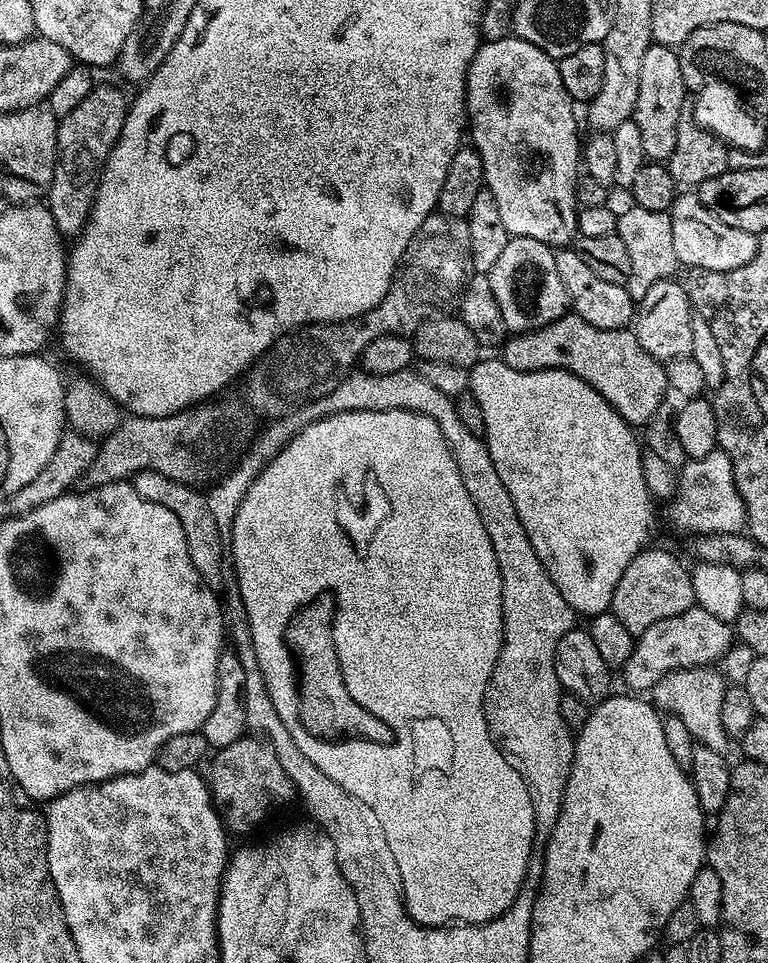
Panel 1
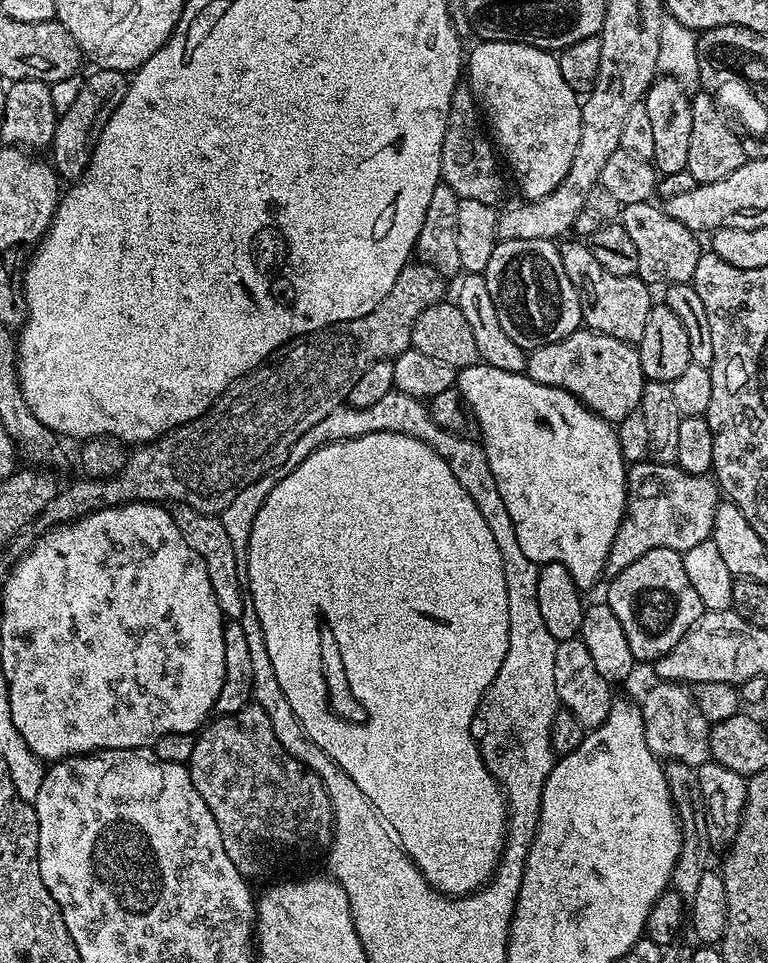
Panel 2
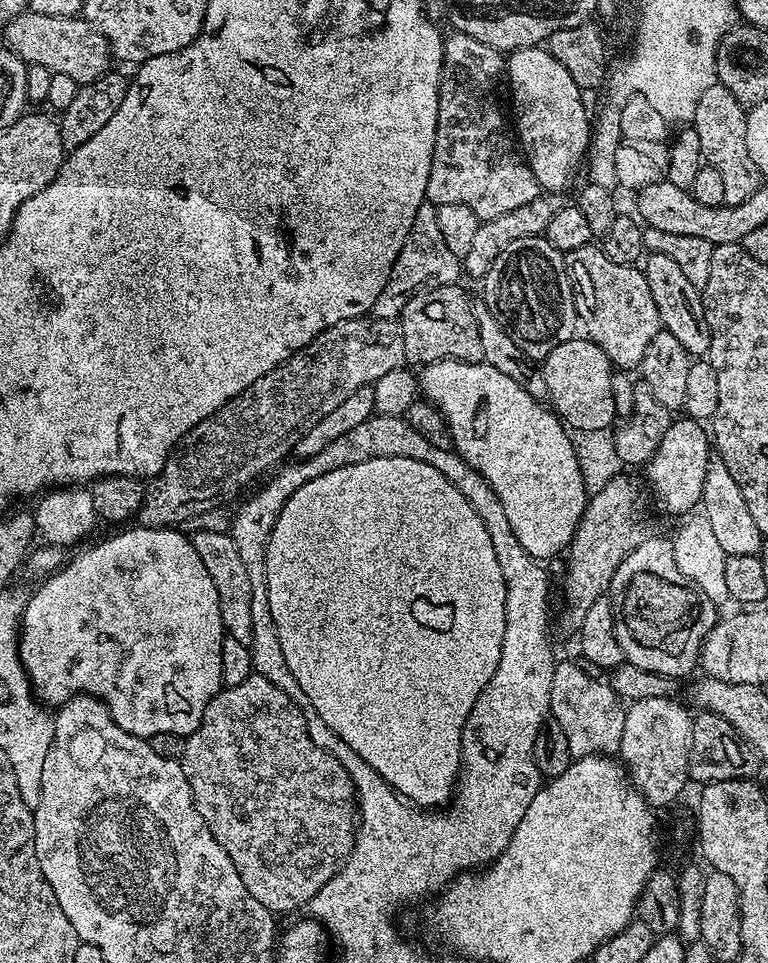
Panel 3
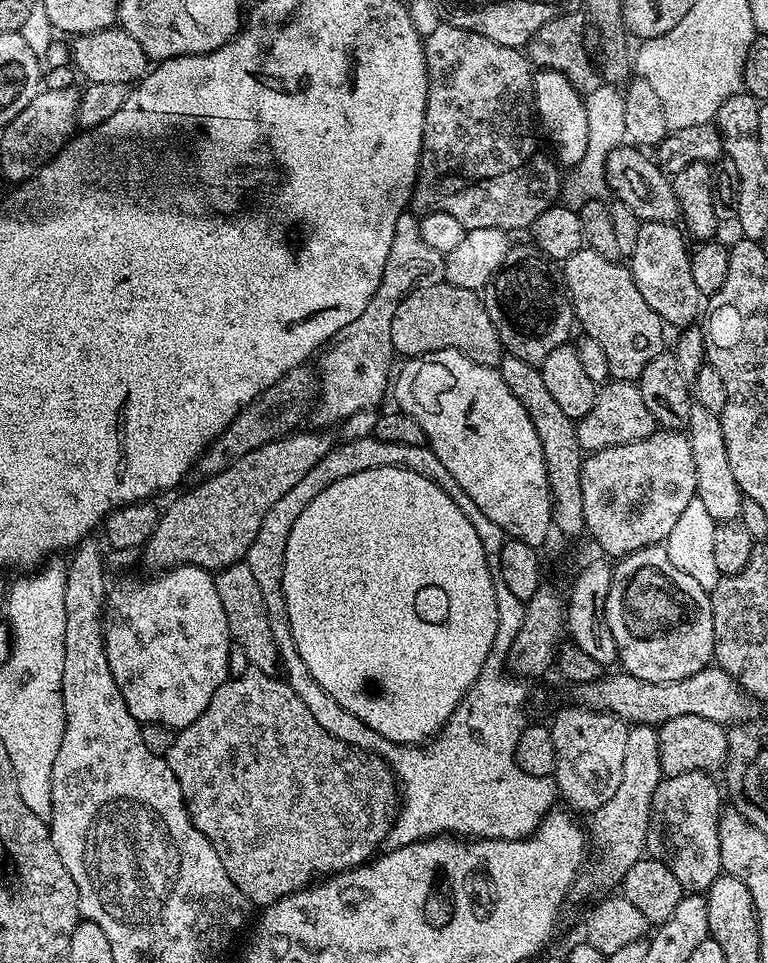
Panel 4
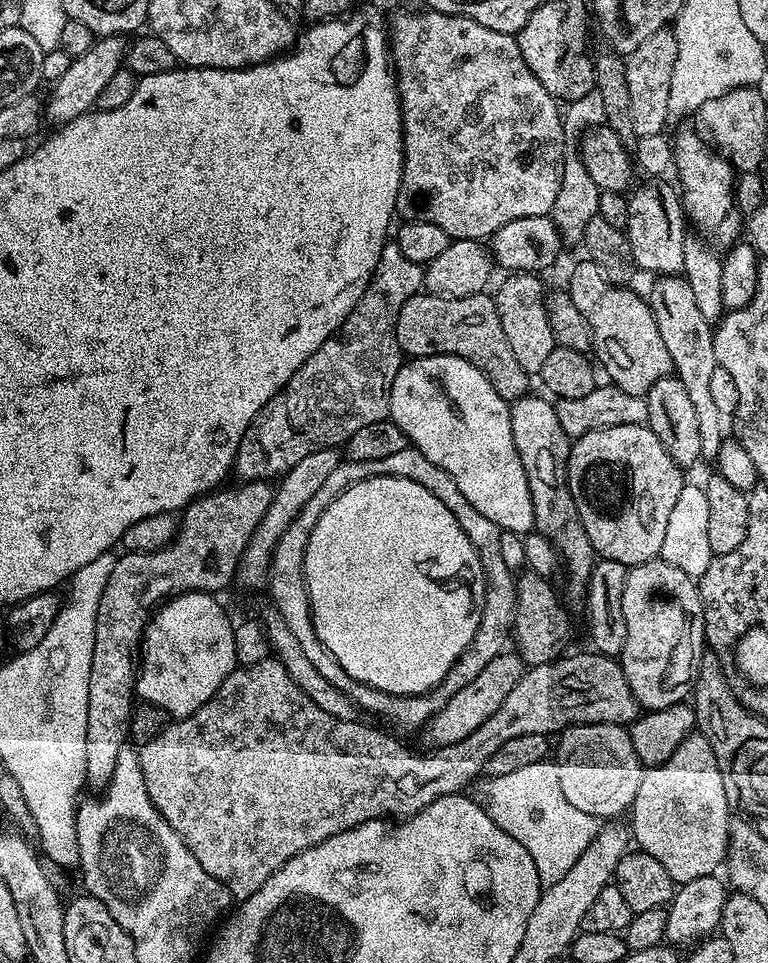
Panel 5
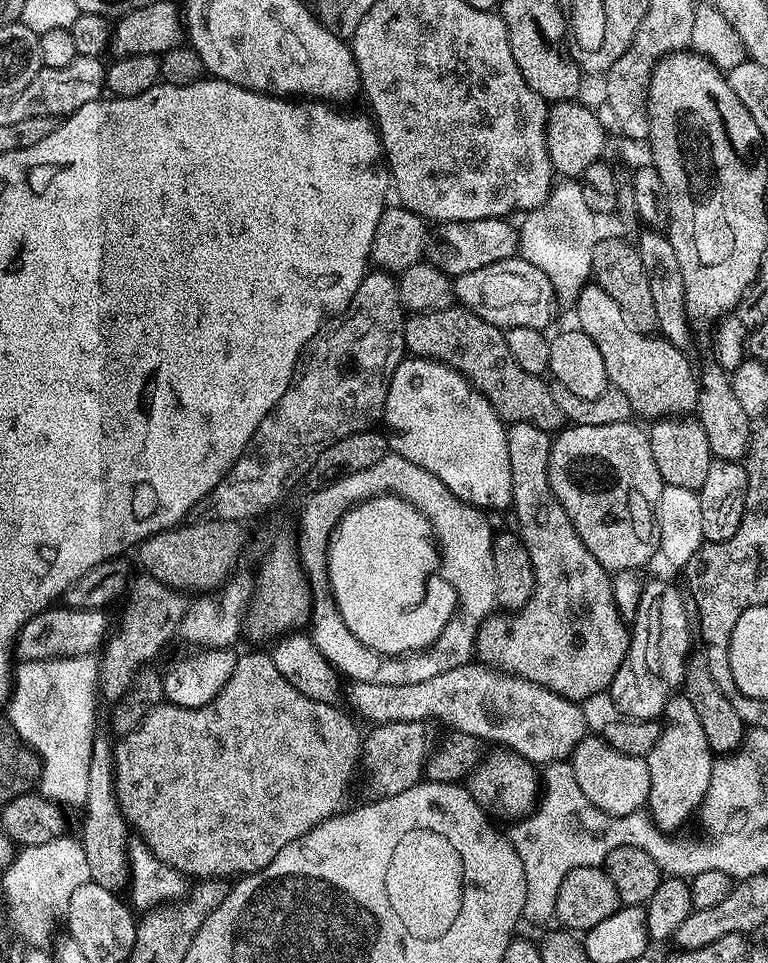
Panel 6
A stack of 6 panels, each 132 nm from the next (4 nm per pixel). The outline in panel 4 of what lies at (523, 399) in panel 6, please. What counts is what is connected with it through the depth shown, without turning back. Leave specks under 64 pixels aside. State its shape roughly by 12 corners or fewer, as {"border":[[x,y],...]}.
{"border":[[450,283],[394,310],[392,347],[453,348],[496,368],[506,353],[483,299]]}

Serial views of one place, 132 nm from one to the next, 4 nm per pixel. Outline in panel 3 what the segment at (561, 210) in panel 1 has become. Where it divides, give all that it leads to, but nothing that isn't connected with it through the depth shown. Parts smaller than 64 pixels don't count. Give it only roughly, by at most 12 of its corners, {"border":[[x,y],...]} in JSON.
{"border":[[548,53],[506,60],[514,132],[541,189],[588,154],[582,89]]}

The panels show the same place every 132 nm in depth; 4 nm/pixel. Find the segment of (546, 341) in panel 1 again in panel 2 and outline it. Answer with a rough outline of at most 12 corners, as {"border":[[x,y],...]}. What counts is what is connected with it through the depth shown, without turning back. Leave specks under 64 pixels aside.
{"border":[[577,330],[528,352],[526,374],[609,422],[639,409],[633,345]]}

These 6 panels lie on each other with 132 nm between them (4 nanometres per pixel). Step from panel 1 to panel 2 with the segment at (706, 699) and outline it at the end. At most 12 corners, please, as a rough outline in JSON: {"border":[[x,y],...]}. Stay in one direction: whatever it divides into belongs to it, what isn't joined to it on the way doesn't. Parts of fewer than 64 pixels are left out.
{"border":[[685,685],[642,699],[646,742],[694,769],[712,760],[712,729]]}

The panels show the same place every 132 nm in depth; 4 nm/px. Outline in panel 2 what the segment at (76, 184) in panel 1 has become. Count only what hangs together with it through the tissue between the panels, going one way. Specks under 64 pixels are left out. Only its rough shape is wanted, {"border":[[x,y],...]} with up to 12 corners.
{"border":[[109,68],[84,76],[59,113],[50,163],[61,181],[84,175],[129,77]]}

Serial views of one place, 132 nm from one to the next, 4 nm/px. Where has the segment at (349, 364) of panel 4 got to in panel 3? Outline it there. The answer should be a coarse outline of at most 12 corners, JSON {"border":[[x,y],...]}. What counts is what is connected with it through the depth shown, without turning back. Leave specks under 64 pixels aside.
{"border":[[418,206],[371,315],[395,320],[417,292],[455,284],[462,260]]}

